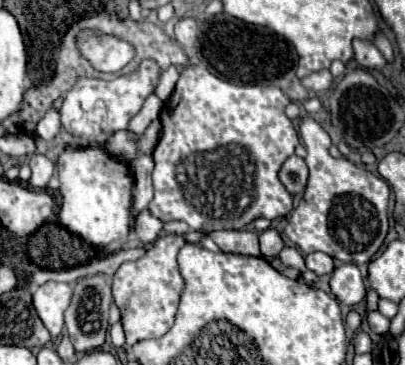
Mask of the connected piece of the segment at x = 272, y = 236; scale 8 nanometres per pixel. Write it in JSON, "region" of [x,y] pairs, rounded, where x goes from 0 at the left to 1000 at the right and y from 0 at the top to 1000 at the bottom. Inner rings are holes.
{"region":[[[659,627],[654,638],[644,638],[640,666],[644,666],[644,693],[659,715],[674,715],[674,704],[684,704],[689,688],[704,677],[699,649],[679,627]]]}

